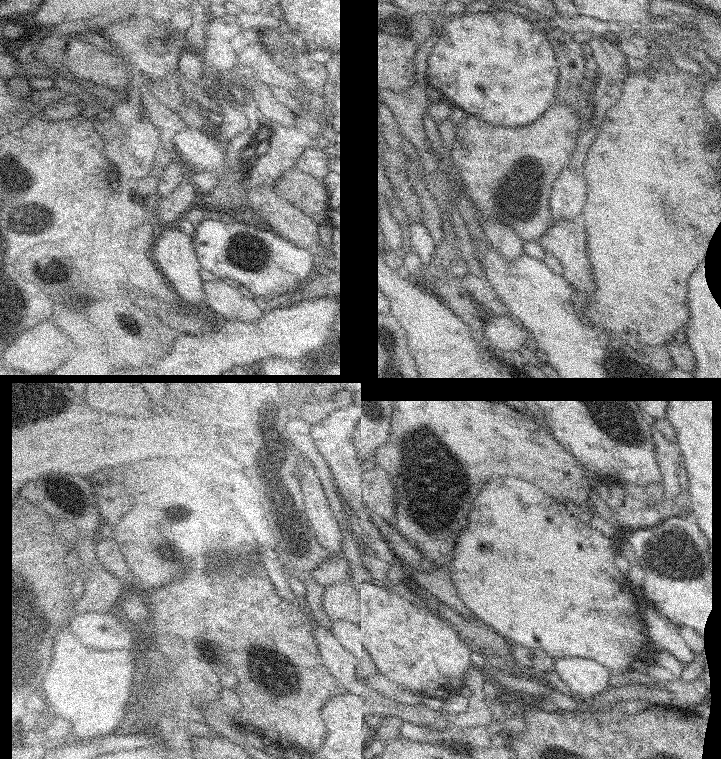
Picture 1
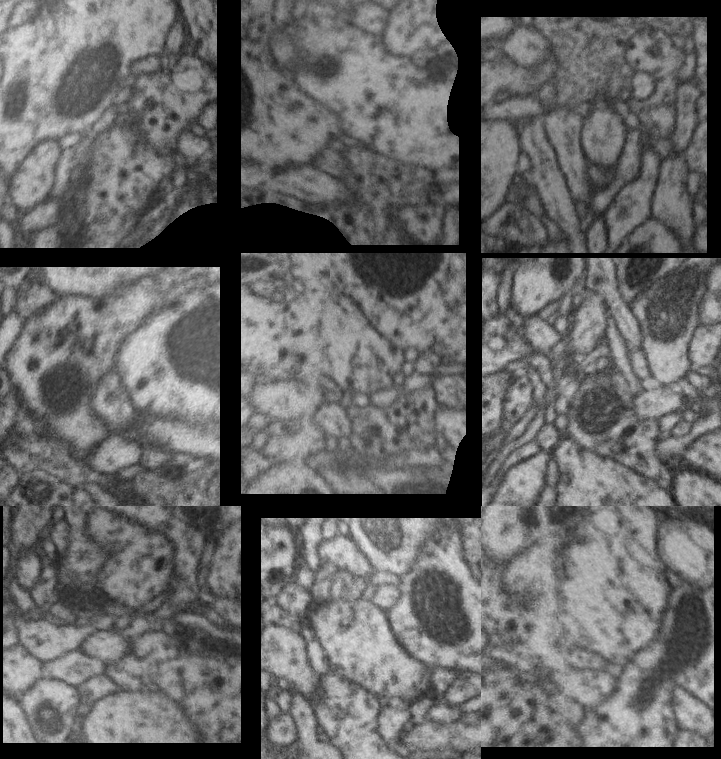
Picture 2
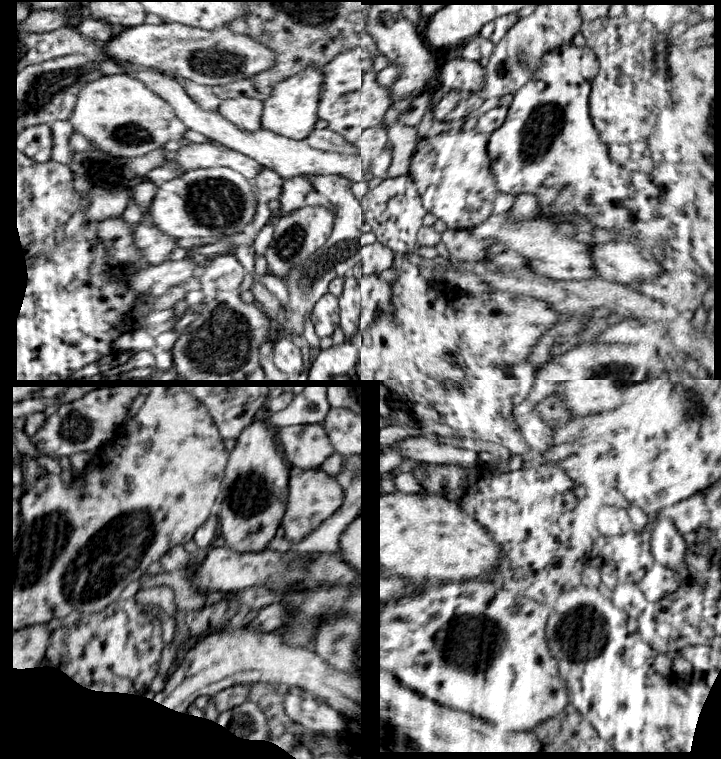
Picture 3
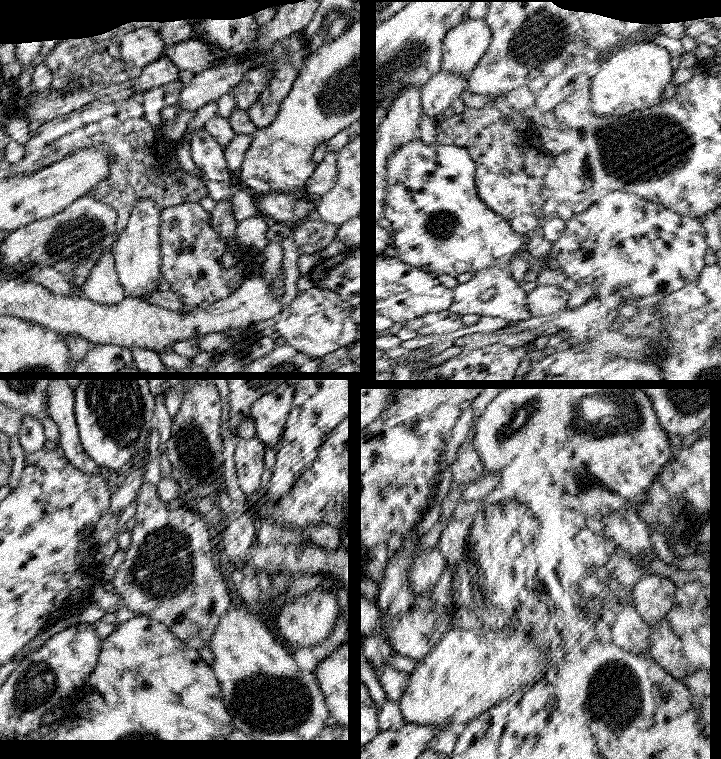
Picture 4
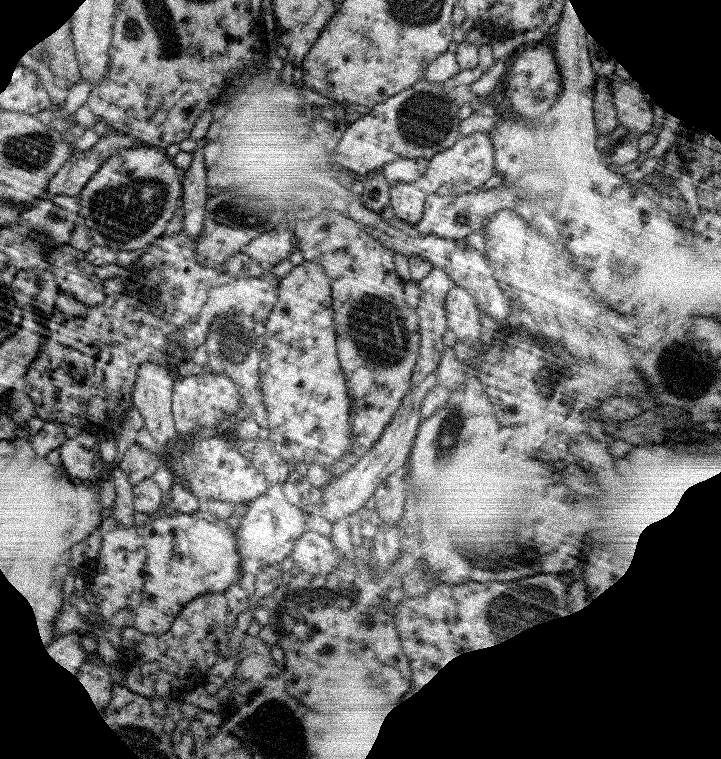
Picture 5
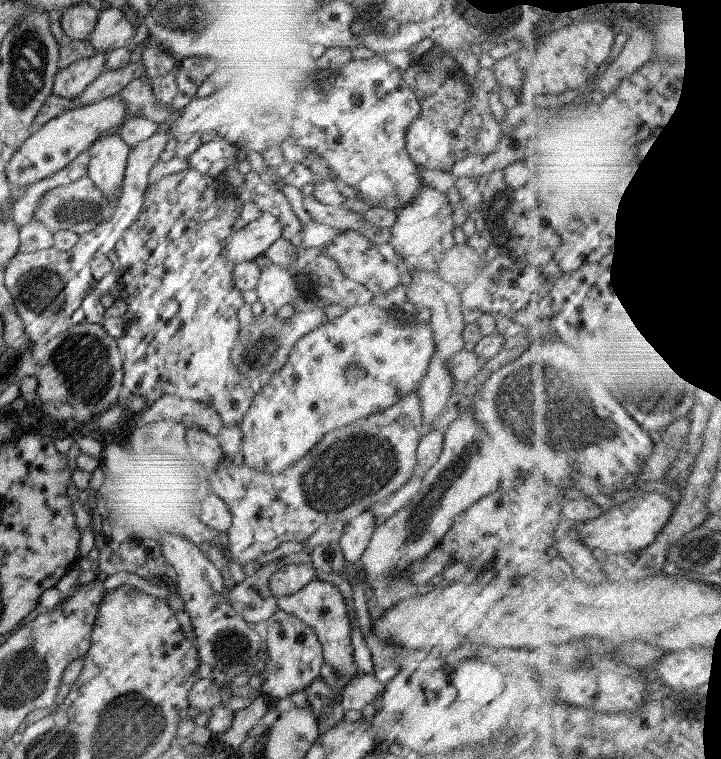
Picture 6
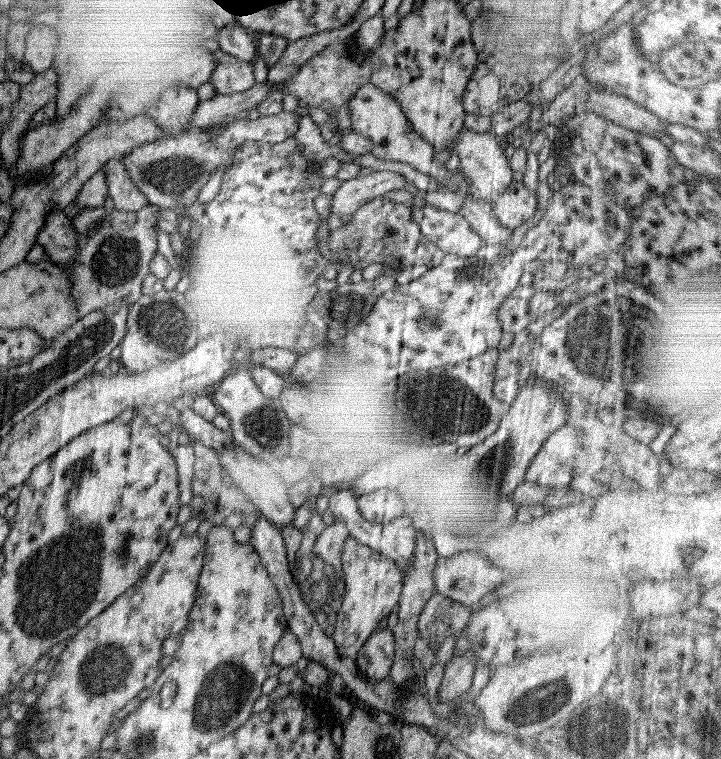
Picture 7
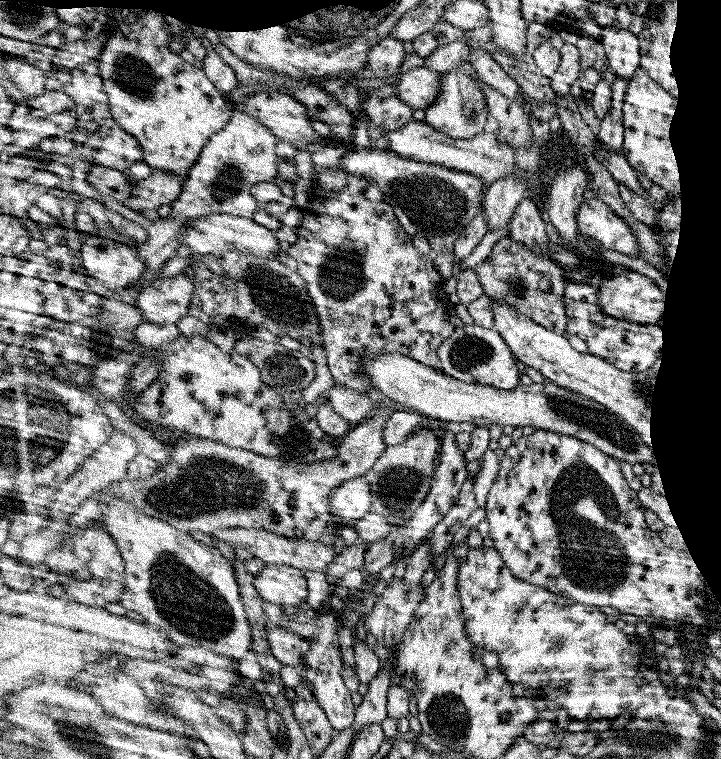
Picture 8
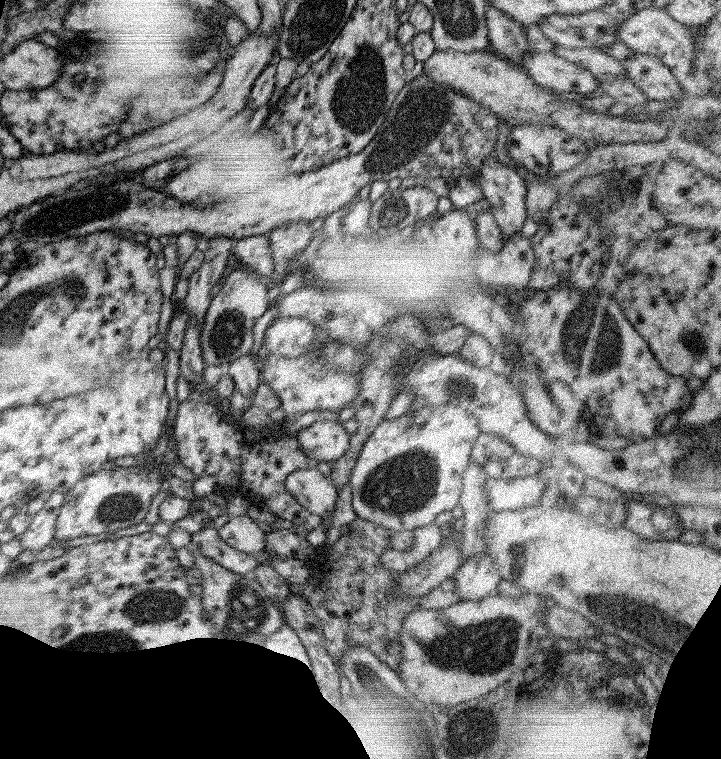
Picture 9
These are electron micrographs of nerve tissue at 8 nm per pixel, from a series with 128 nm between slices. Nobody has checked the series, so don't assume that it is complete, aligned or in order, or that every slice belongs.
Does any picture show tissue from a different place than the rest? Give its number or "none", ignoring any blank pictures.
1

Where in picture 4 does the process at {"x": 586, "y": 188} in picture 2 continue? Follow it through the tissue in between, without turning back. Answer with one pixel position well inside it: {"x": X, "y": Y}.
{"x": 103, "y": 285}

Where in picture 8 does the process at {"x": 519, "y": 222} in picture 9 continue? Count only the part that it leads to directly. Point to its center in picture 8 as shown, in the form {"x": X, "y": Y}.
{"x": 168, "y": 299}

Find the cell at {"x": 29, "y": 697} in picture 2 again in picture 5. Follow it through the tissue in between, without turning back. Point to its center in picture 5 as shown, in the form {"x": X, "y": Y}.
{"x": 462, "y": 168}

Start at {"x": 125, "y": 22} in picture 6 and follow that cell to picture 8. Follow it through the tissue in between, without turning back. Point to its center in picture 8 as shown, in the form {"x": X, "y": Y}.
{"x": 466, "y": 15}

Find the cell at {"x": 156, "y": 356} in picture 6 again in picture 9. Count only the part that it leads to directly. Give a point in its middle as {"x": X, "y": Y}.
{"x": 347, "y": 97}

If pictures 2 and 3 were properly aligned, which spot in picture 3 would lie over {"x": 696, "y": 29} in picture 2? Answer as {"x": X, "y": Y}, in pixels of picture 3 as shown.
{"x": 393, "y": 53}

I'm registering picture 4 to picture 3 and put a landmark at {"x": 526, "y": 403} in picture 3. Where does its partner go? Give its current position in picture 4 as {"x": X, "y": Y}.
{"x": 460, "y": 451}

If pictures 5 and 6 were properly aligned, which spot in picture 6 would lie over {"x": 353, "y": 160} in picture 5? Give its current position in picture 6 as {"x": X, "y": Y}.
{"x": 209, "y": 574}

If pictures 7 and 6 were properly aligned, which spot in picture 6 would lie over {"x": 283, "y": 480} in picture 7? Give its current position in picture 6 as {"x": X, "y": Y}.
{"x": 197, "y": 542}

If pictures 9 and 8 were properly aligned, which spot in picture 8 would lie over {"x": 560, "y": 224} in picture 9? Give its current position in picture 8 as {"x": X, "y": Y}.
{"x": 85, "y": 324}

